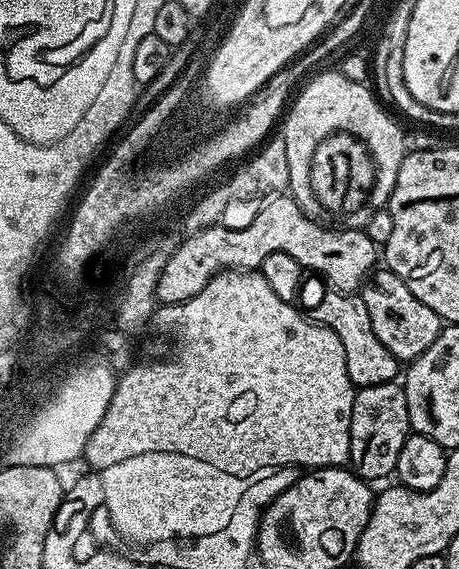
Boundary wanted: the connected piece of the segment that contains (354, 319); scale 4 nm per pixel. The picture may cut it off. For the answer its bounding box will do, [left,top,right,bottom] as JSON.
[313,290,401,389]

